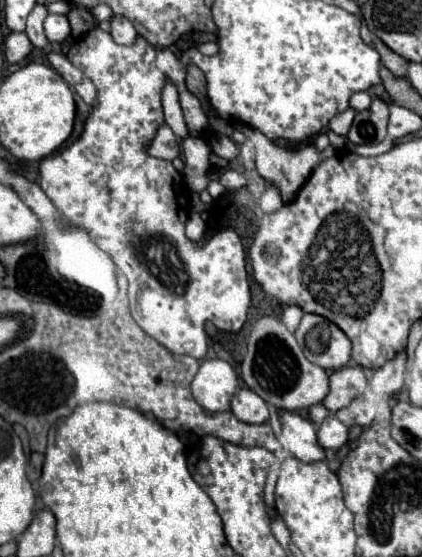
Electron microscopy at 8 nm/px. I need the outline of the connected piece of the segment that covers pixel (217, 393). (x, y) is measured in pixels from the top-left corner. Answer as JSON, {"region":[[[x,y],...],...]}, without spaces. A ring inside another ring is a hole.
{"region":[[[203,360],[191,382],[191,392],[197,404],[209,412],[229,410],[231,396],[237,392],[237,374],[225,360]]]}

